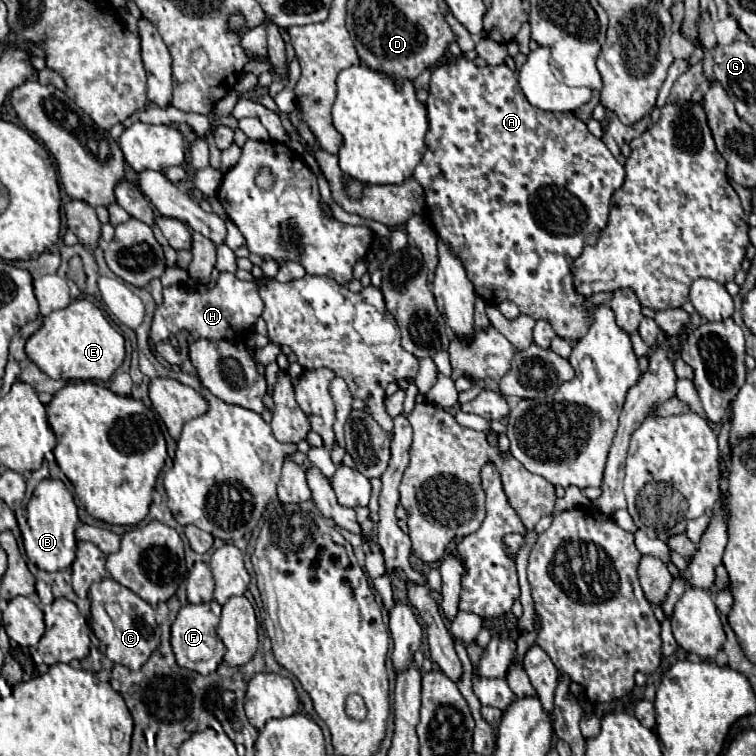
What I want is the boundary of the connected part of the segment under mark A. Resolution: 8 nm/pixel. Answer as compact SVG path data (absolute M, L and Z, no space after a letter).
M460 59L454 65L442 63L434 67L426 109L428 109L428 123L430 123L430 129L426 133L426 153L424 153L424 161L418 163L414 177L424 187L424 193L426 193L428 221L432 223L440 239L450 243L454 253L462 259L466 273L470 281L474 283L476 293L484 297L484 301L488 303L500 303L504 299L510 299L520 307L522 313L534 319L550 321L556 329L556 335L564 339L580 339L582 333L586 333L592 317L590 317L590 311L584 307L584 297L574 291L570 261L574 261L574 257L578 257L578 253L582 253L586 245L594 245L594 241L598 239L598 233L606 227L610 197L624 183L624 167L614 159L608 147L586 129L584 121L580 121L574 113L552 113L552 111L542 111L530 105L518 85L518 73L512 71L504 63L496 67L478 67L468 59Z

